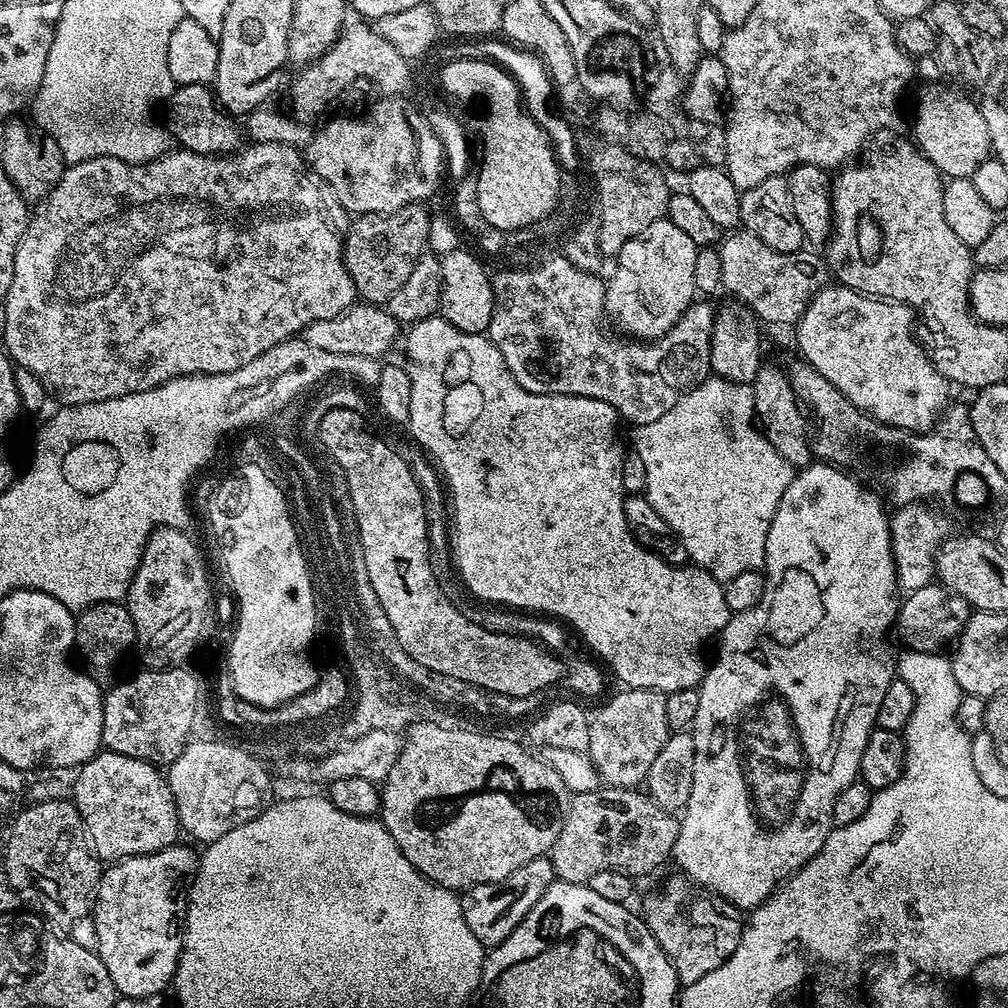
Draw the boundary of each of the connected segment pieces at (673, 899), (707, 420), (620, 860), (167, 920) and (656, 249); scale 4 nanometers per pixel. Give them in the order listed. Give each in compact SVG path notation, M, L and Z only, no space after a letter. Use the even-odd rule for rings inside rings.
M679 879L670 881L664 892L650 897L642 916L654 943L662 946L666 958L674 966L677 981L687 986L698 982L698 978L706 978L710 970L718 970L722 962L732 957L734 950L738 950L745 921L741 909L723 896L687 879Z
M715 374L709 375L708 379L703 380L697 388L689 388L680 397L674 410L668 410L666 414L662 414L662 418L658 418L658 422L639 425L635 432L634 451L642 457L642 462L646 466L646 486L644 489L648 501L654 506L654 510L658 510L661 518L672 527L679 547L688 551L689 561L695 567L705 568L715 580L721 582L738 578L738 574L763 569L766 558L766 538L770 534L770 522L778 510L778 502L782 502L782 494L786 494L786 486L790 486L794 469L790 462L786 462L786 458L782 458L782 454L778 454L778 450L774 450L774 446L770 446L770 442L758 427L751 387L747 384L735 384Z
M601 786L598 790L577 792L569 799L566 822L562 834L554 842L550 859L556 867L557 880L571 884L587 884L598 870L618 870L627 876L639 878L648 876L655 868L660 868L671 857L676 840L680 837L680 820L652 801L652 797L640 790Z
M177 842L160 852L117 860L103 869L90 913L92 928L96 931L94 950L102 958L106 970L110 970L110 978L121 997L141 1000L147 996L160 996L163 988L171 985L180 957L184 917L188 915L190 878L196 875L199 865L197 849Z
M669 220L654 222L642 234L638 234L630 242L626 242L624 252L641 252L644 256L623 257L624 264L632 268L625 276L617 280L608 280L608 303L606 312L616 319L625 337L636 342L655 342L664 336L682 318L682 314L694 302L697 295L694 286L694 258L697 244L690 242L678 226ZM673 252L673 256L670 253Z

